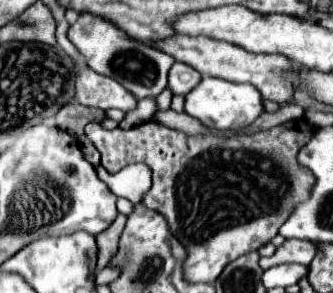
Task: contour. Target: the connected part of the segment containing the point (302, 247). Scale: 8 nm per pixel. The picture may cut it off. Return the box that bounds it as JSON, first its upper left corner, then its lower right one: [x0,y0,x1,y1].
[261,240,317,270]

